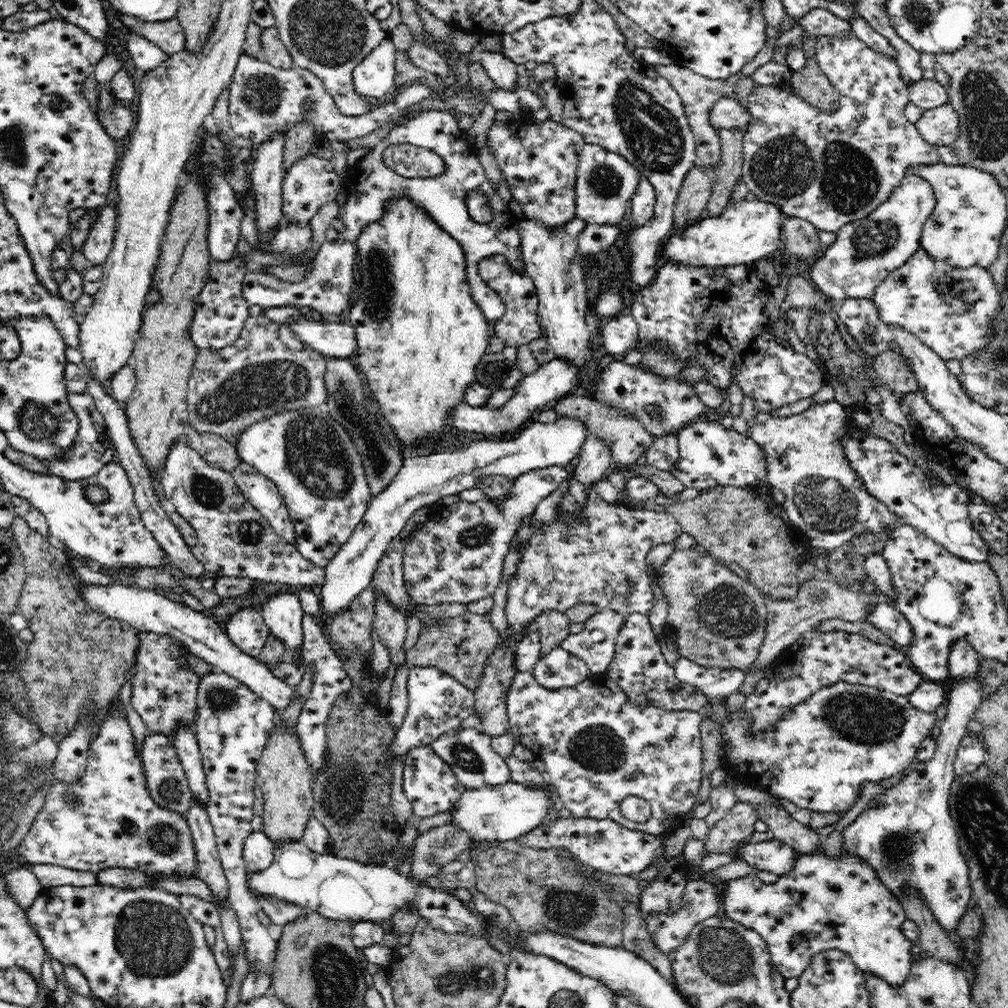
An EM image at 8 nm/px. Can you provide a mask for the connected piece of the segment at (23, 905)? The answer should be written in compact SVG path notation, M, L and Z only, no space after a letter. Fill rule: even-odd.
M20 868L12 870L4 877L11 898L20 906L20 909L28 912L28 908L34 904L34 900L43 892L43 887L38 878L29 869Z

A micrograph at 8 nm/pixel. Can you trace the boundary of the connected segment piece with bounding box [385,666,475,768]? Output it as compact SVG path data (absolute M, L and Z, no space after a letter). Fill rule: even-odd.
M411 666L407 680L408 704L407 715L401 727L396 728L392 744L388 744L388 763L390 768L395 758L402 760L407 752L418 746L428 746L472 714L475 704L473 691L460 684L454 677L443 673L438 668Z

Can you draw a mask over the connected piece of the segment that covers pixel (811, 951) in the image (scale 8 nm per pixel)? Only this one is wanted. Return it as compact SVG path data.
M820 847L815 853L797 853L796 864L794 870L782 876L774 884L766 884L761 882L755 874L750 874L744 876L743 878L728 881L724 884L724 890L722 890L722 916L728 917L728 919L733 920L737 924L748 928L760 934L760 937L765 941L768 946L768 950L771 956L772 964L776 967L776 970L780 972L785 978L798 978L801 975L805 968L808 968L812 956L816 953L826 951L826 950L839 950L845 953L848 953L856 966L865 973L871 973L876 975L891 985L900 985L904 984L904 980L908 978L908 974L912 968L912 946L913 944L907 940L906 936L903 934L902 924L907 919L905 917L905 911L903 904L892 897L891 893L884 887L884 884L880 883L880 880L877 879L876 872L865 862L863 862L862 857L858 855L852 855L852 853L845 854L843 848L842 853L839 858L832 858L826 854L824 849Z

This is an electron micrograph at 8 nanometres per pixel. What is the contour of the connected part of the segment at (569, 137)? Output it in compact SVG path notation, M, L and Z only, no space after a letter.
M516 119L516 126L492 126L488 144L496 154L502 180L506 181L512 198L520 203L524 218L536 219L548 231L562 227L576 218L576 173L579 154L584 148L583 136L562 123L546 119Z

